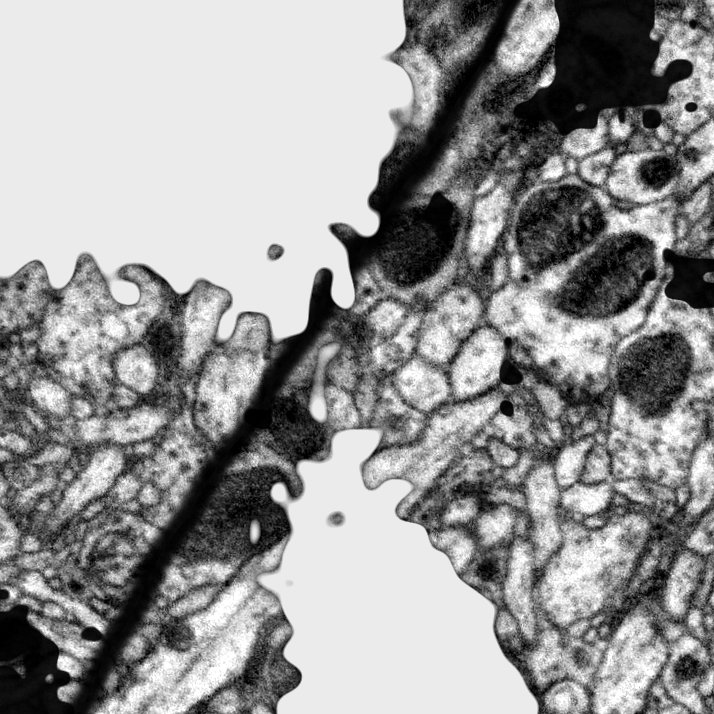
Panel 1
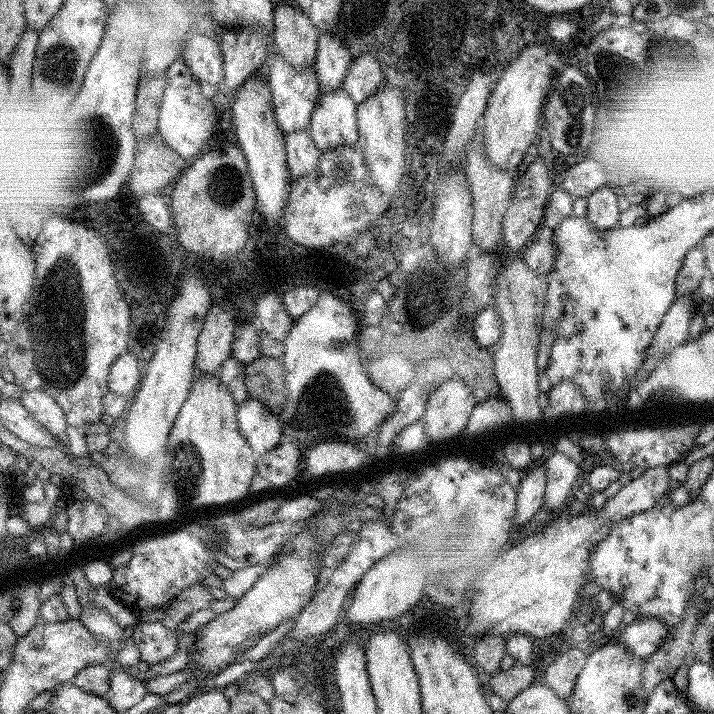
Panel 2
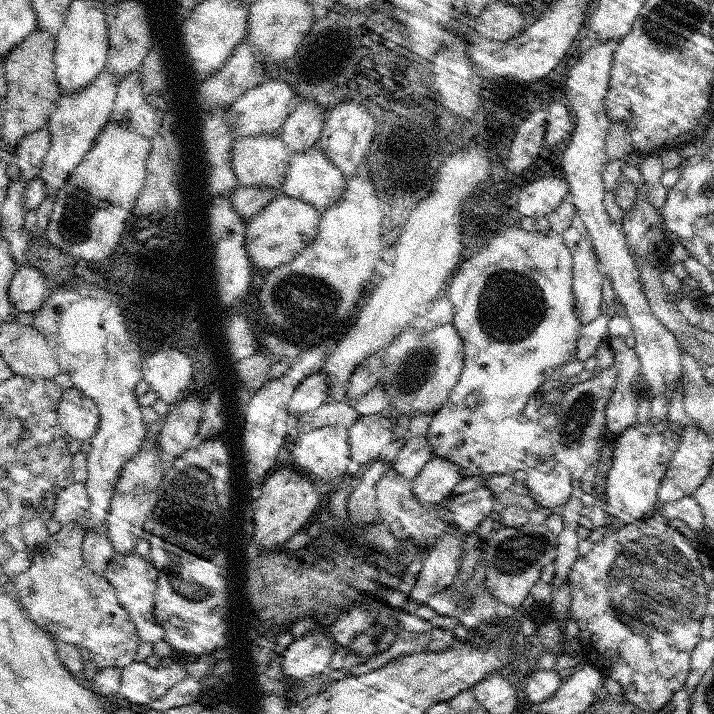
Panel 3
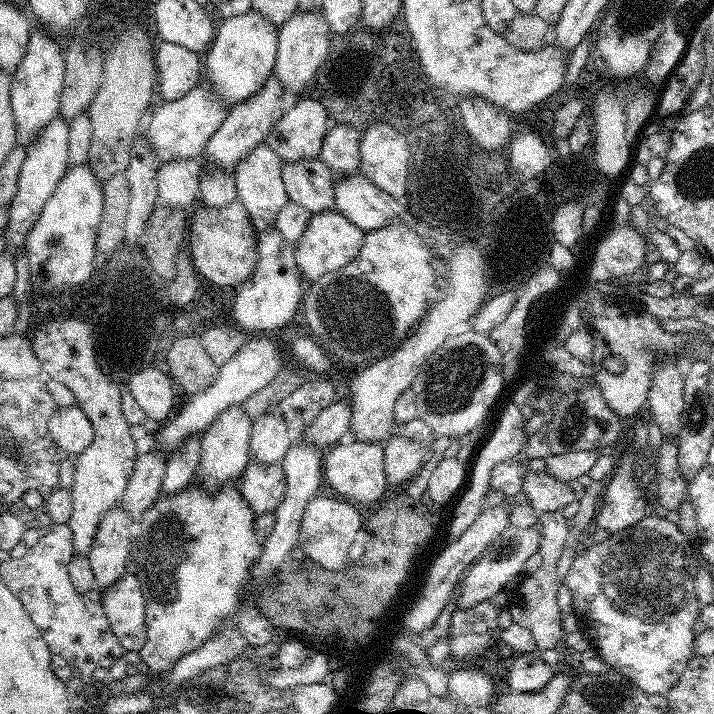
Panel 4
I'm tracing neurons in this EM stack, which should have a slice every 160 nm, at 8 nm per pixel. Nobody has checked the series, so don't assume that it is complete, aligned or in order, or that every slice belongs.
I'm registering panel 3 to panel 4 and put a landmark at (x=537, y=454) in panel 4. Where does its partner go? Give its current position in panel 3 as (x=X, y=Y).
(x=530, y=462)

